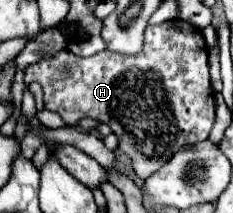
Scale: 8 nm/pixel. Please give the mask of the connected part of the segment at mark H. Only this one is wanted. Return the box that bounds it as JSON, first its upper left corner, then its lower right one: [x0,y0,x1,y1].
[25,19,215,179]

